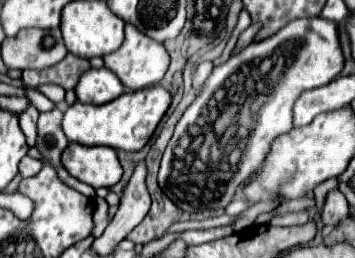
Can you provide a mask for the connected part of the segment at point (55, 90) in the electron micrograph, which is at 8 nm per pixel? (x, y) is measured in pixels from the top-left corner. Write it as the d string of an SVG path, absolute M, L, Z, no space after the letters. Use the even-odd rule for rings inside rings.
M39 85L37 87L45 97L49 97L53 103L63 103L65 99L65 89L59 85Z

